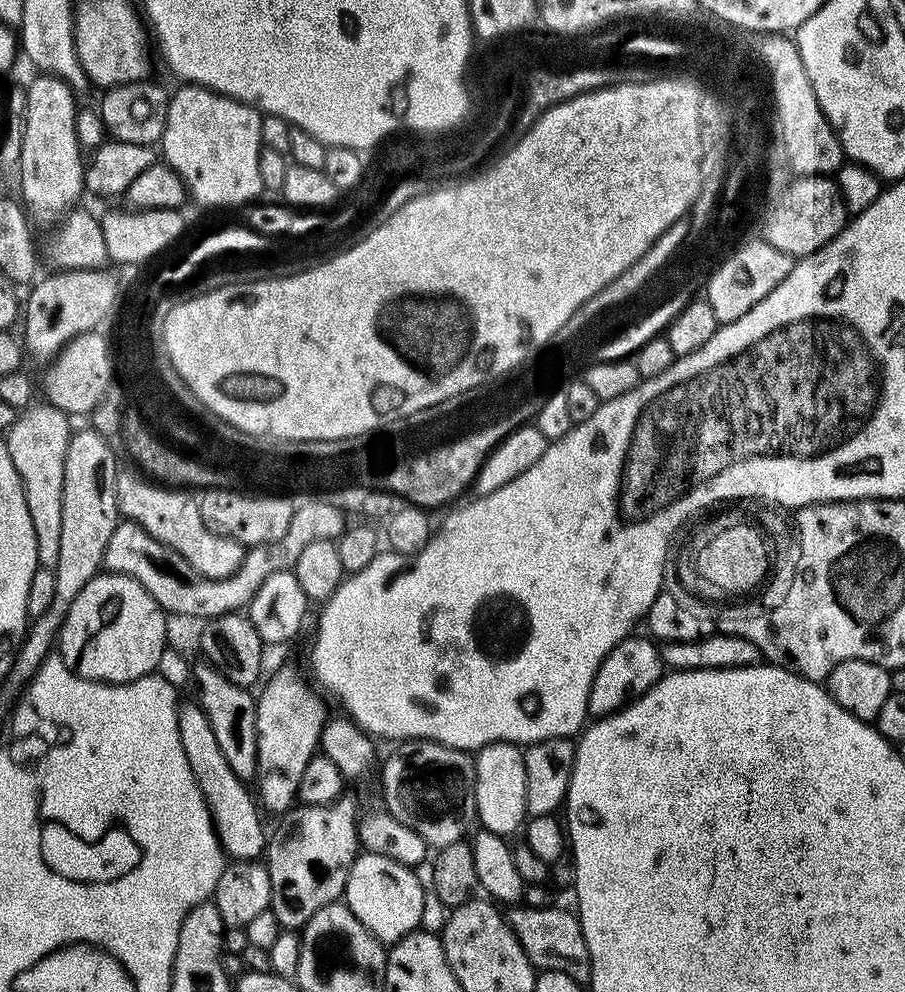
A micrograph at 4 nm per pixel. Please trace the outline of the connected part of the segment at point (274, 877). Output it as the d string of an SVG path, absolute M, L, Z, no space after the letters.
M350 792L343 793L336 802L326 805L297 805L288 810L285 813L284 819L286 819L276 830L276 834L269 837L265 855L264 864L270 874L271 880L271 909L275 917L278 918L278 922L283 929L286 930L298 930L301 929L304 924L318 911L322 906L337 903L344 893L345 884L349 878L349 870L352 868L353 862L356 860L360 852L360 845L358 841L358 802L350 795Z

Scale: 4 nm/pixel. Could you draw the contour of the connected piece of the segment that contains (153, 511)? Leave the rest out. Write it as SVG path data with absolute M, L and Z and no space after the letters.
M120 470L116 473L116 501L124 520L134 521L146 530L146 534L182 554L182 558L186 558L186 562L190 562L190 566L206 578L226 578L242 566L245 545L234 542L234 538L222 538L207 528L206 522L202 522L200 501L191 491L153 482L139 471L131 471Z

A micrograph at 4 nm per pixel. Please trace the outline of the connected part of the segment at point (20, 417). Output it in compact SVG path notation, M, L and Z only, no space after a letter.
M47 402L40 404L31 405L17 415L15 423L7 429L4 443L23 483L24 497L34 527L37 565L54 570L58 564L65 458L72 426L69 424L71 421L67 413Z

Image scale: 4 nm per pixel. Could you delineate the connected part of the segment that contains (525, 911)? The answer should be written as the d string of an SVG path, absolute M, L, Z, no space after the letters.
M514 906L507 911L506 919L533 967L568 975L581 974L582 971L585 973L591 969L589 946L586 945L585 935L582 934L579 917L573 911L570 913L559 906L551 908Z

